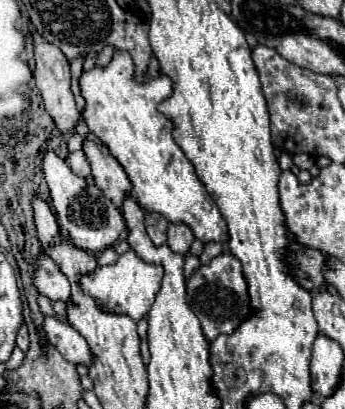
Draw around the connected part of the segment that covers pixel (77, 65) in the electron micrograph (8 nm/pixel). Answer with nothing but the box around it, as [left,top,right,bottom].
[70,55,84,109]

